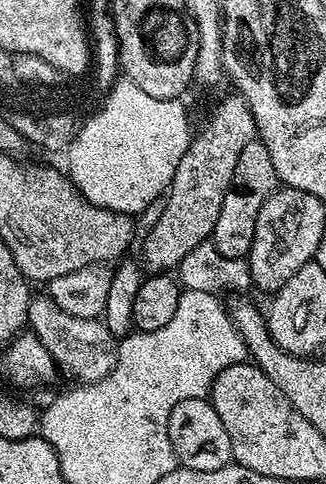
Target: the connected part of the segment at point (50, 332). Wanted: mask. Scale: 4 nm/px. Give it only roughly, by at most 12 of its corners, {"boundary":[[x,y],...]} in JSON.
{"boundary":[[29,301],[28,327],[77,382],[102,380],[117,361],[111,333]]}

